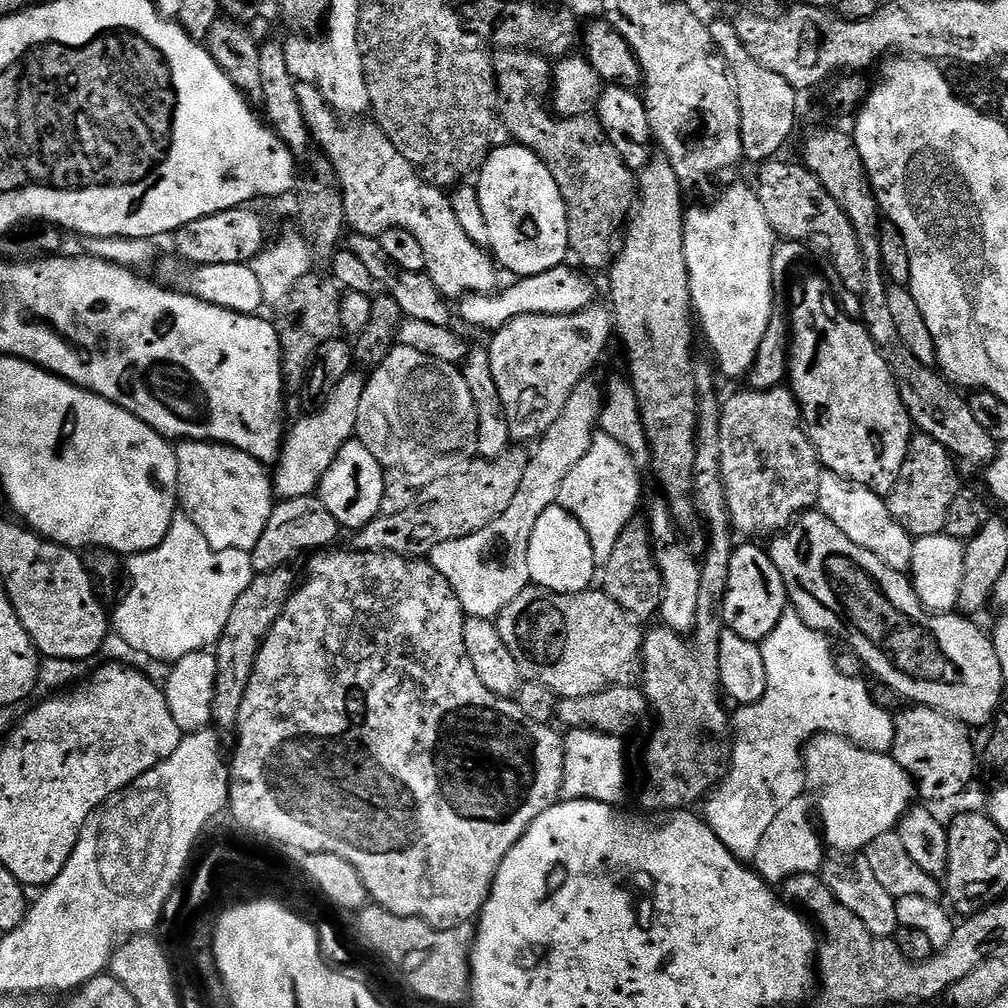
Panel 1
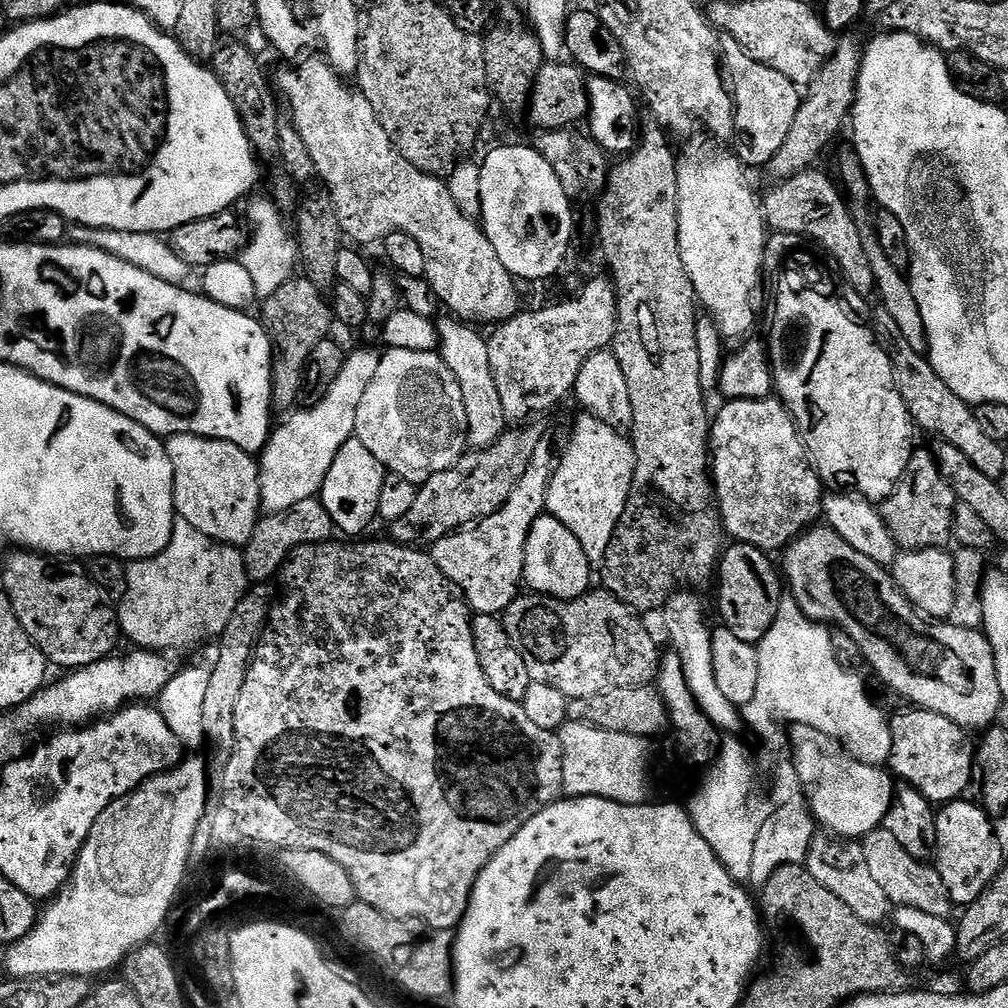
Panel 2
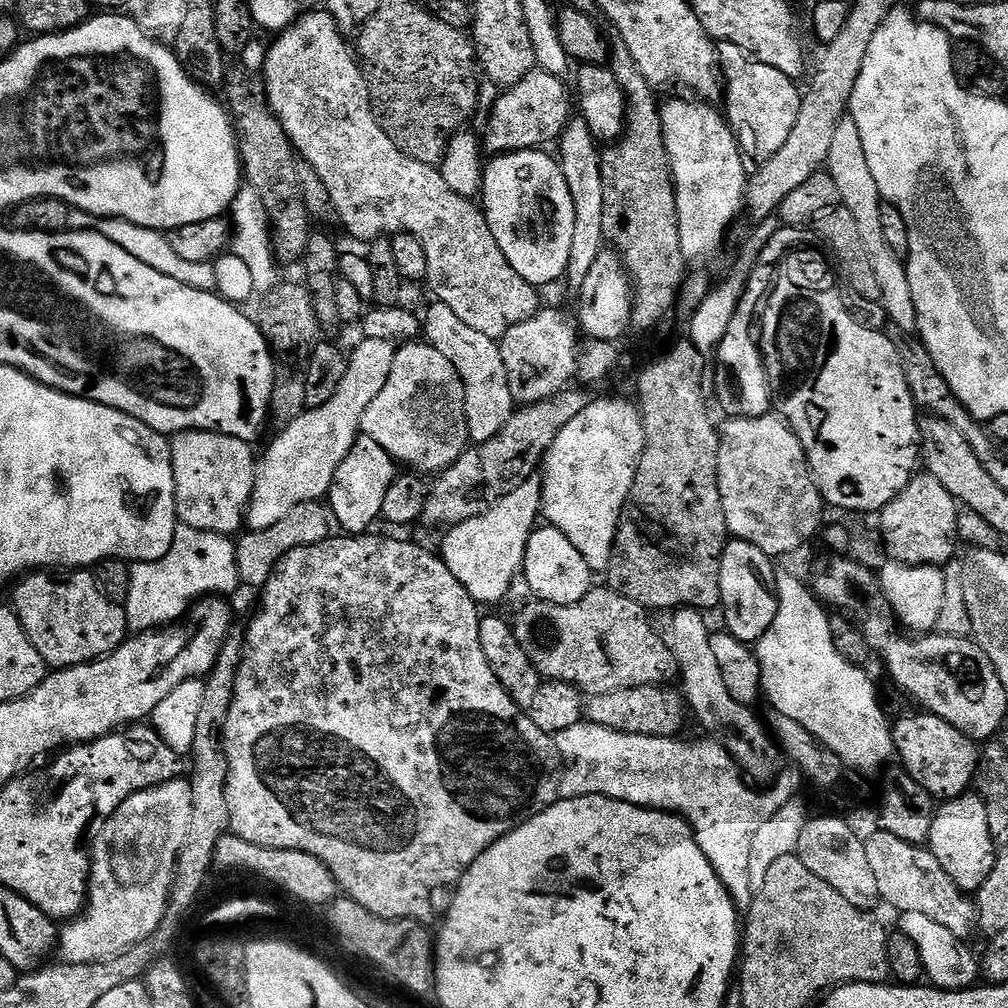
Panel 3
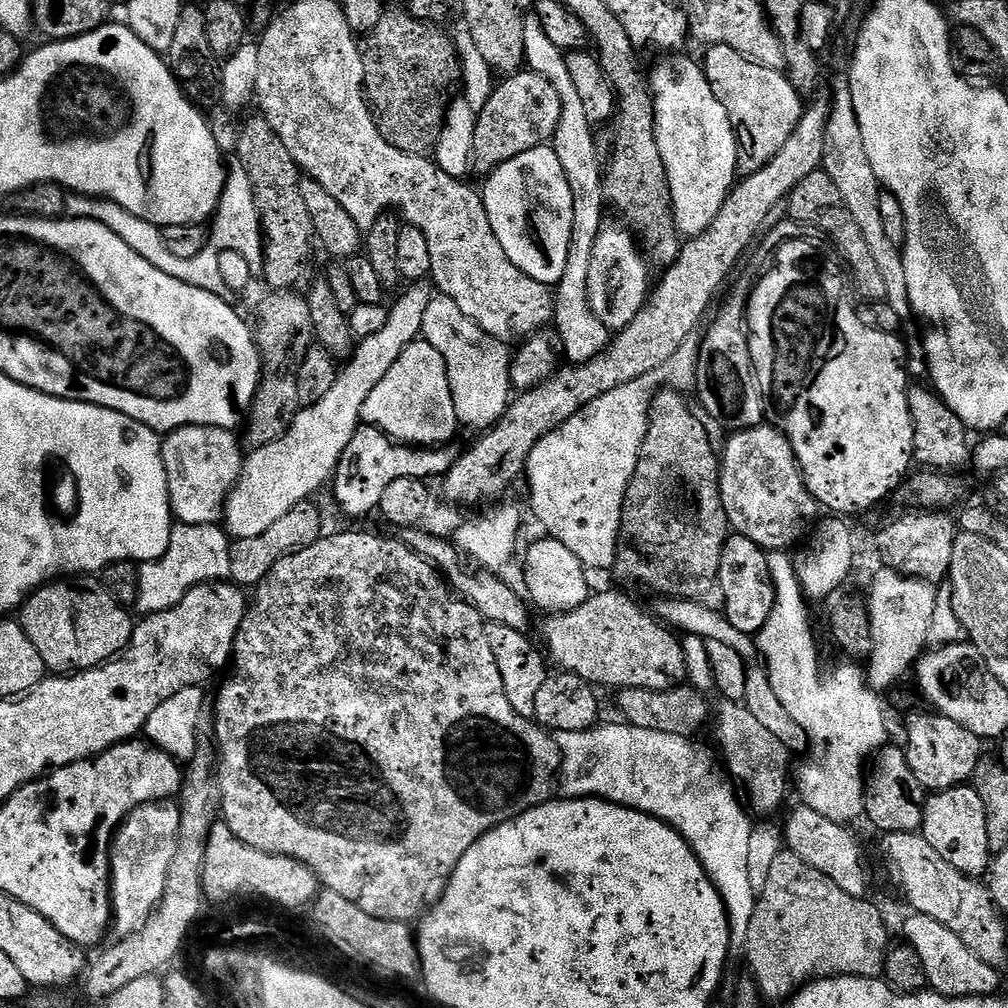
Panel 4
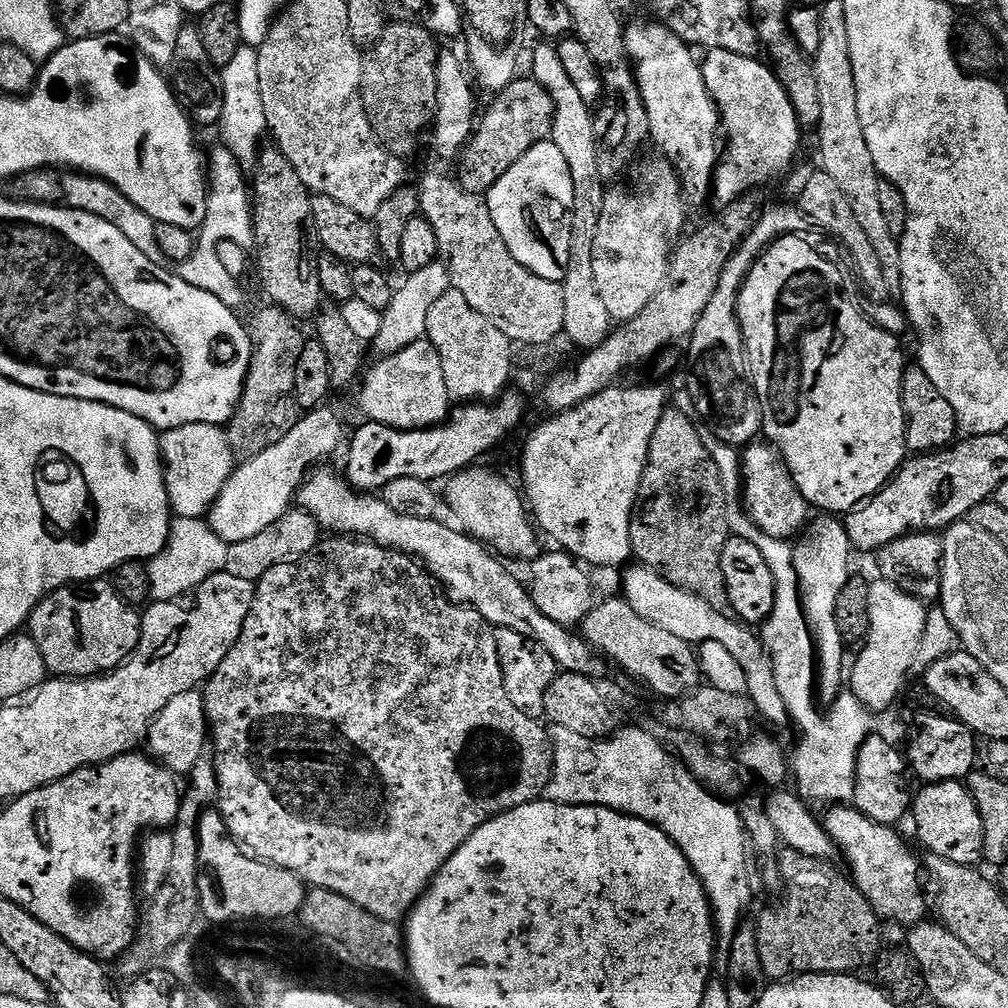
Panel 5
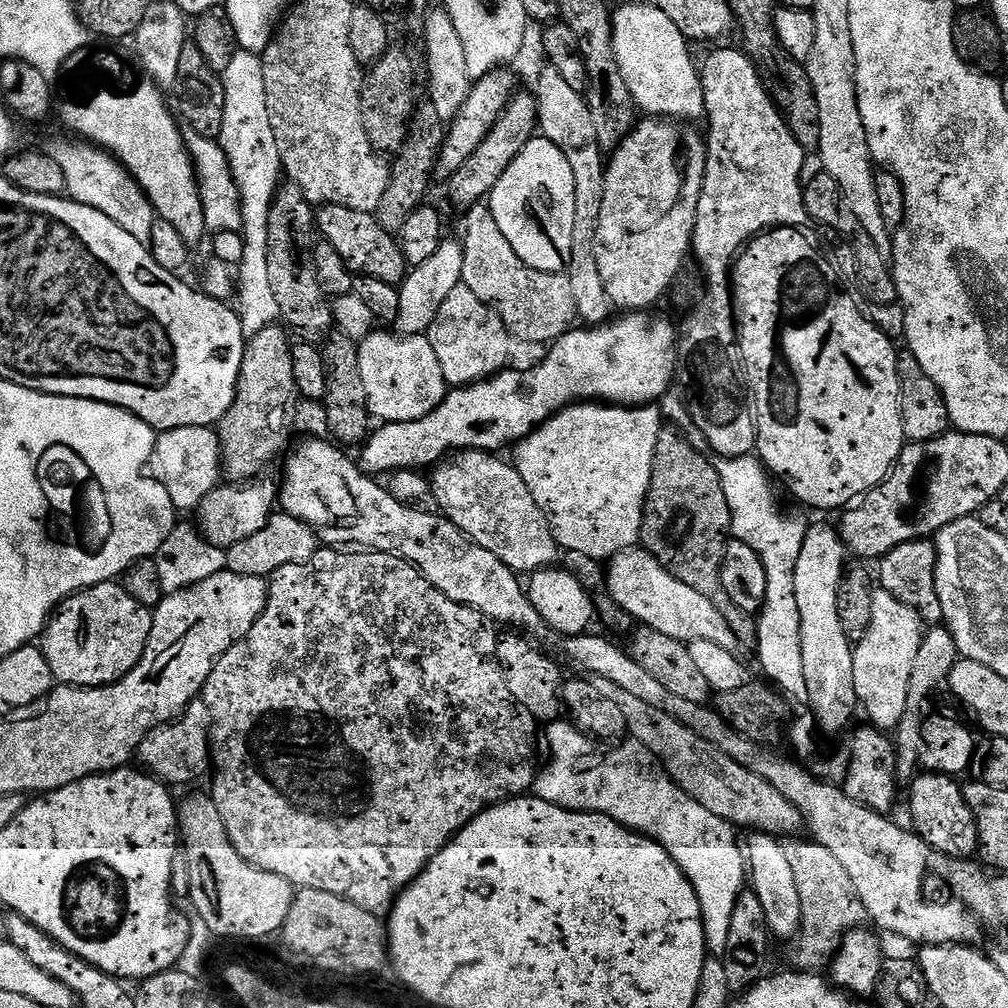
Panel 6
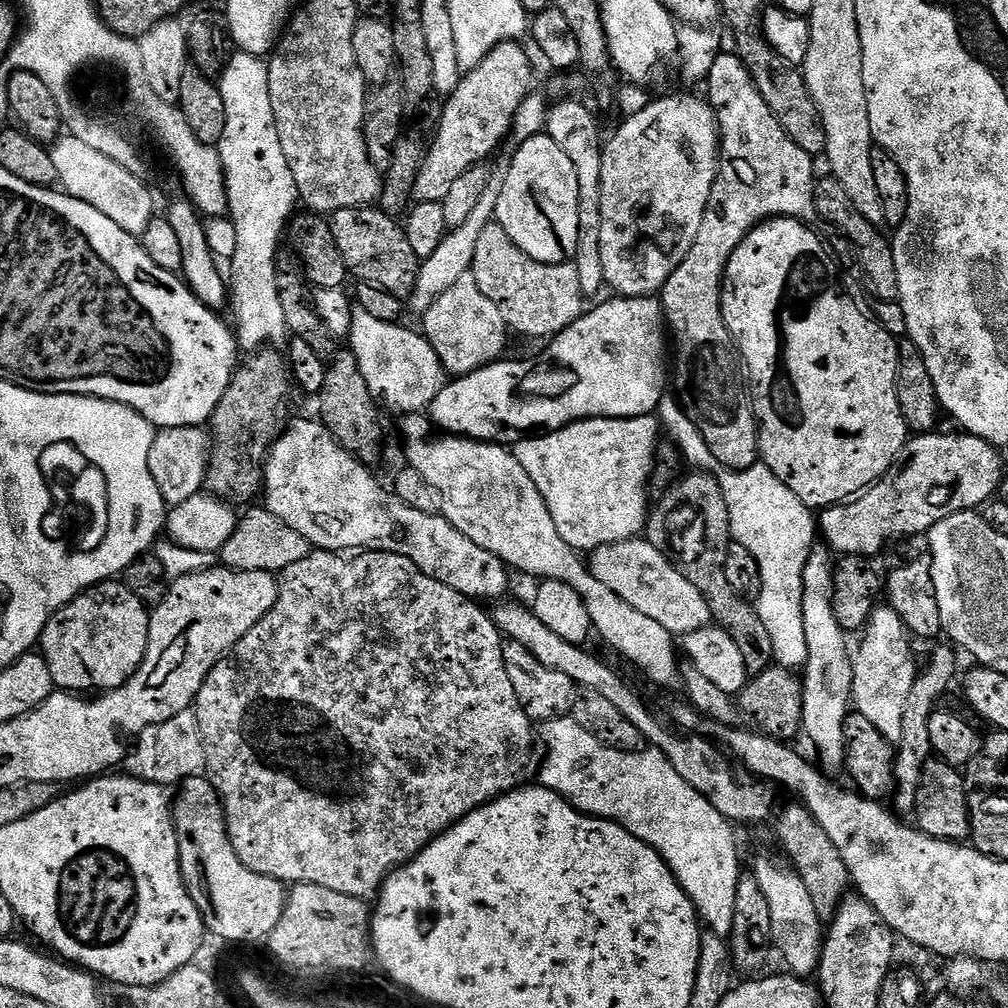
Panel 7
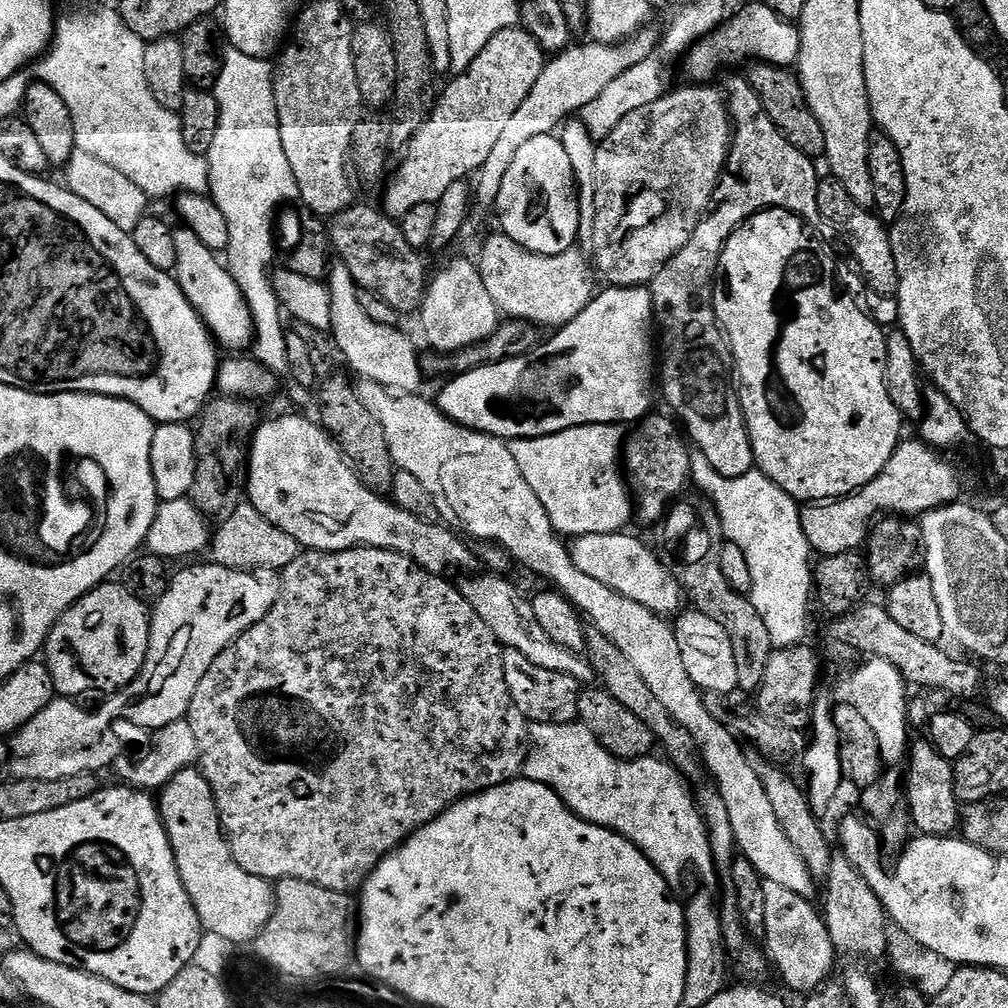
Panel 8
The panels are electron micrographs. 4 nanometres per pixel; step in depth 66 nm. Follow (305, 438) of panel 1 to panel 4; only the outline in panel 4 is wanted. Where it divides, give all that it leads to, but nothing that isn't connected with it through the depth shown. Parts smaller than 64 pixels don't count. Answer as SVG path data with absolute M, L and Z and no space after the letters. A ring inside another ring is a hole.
M416 282L405 287L400 294L396 305L388 308L386 326L382 326L378 334L365 336L357 343L351 360L339 369L330 394L318 398L318 402L308 408L301 408L296 413L296 421L288 427L286 434L282 434L282 438L251 449L245 455L240 482L228 496L222 521L233 541L258 538L258 534L274 526L278 518L290 514L294 506L305 503L327 480L329 483L333 479L346 446L361 427L362 406L370 390L386 378L386 370L390 370L390 366L394 366L394 362L398 362L398 358L421 335L422 314L426 314L426 306L430 306L434 288L431 283Z

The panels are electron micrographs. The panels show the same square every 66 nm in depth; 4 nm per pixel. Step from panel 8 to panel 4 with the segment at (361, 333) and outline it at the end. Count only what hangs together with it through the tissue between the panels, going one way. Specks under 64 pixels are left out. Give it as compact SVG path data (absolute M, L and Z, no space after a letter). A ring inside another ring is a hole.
M417 339L386 370L386 378L370 390L362 406L365 425L380 429L386 436L409 446L448 446L453 442L458 429L454 394L450 390L450 378L446 374L446 362L434 346L424 339Z

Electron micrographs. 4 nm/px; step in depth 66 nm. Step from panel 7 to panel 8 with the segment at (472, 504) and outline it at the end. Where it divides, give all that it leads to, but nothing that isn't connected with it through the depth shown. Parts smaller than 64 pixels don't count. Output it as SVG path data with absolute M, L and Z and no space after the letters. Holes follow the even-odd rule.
M361 379L355 385L355 389L358 398L362 398L362 406L366 406L366 410L370 410L370 414L374 414L378 422L382 422L382 430L386 430L386 442L390 446L390 454L397 469L422 482L426 494L434 498L436 508L440 511L440 520L459 530L465 537L473 536L476 542L500 545L515 563L517 560L522 567L537 572L544 580L549 580L552 583L549 585L563 594L591 627L599 630L606 638L610 638L610 642L614 642L614 646L618 646L618 650L622 650L622 654L630 658L630 662L638 670L638 675L658 697L658 702L662 702L662 706L666 706L666 711L673 718L678 718L678 722L686 726L686 730L690 730L694 742L700 748L703 767L706 772L708 768L709 774L712 775L711 783L722 794L722 802L726 802L726 810L730 814L730 826L734 826L737 849L753 864L758 874L764 880L778 882L778 886L786 886L786 890L794 890L794 894L815 897L817 881L806 866L802 854L798 854L798 850L784 833L777 815L774 814L774 806L770 806L770 798L766 790L762 790L762 782L758 774L754 774L754 766L746 762L745 745L726 726L710 716L706 706L703 705L703 695L696 683L686 674L686 662L682 662L682 650L678 650L675 627L671 623L667 624L669 621L663 615L652 612L636 601L631 601L630 598L616 593L597 579L590 578L589 575L582 574L582 571L578 570L571 560L569 547L560 533L553 528L550 514L546 514L546 506L538 502L538 494L534 494L534 490L530 490L530 485L526 483L526 478L522 478L522 470L518 470L518 462L514 462L514 454L505 441L475 432L446 418L440 407L433 401L431 404L430 401L423 400L423 395L397 394L383 388L378 382L366 379Z

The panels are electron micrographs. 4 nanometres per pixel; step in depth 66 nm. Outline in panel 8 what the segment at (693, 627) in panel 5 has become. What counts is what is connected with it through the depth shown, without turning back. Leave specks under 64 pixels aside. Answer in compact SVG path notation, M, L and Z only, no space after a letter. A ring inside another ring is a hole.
M611 532L577 536L568 546L571 560L582 574L597 579L602 585L630 598L631 601L636 601L663 616L671 616L672 613L675 615L681 609L681 602L684 602L680 584L661 563L659 555L653 549L651 551L642 541L629 534Z

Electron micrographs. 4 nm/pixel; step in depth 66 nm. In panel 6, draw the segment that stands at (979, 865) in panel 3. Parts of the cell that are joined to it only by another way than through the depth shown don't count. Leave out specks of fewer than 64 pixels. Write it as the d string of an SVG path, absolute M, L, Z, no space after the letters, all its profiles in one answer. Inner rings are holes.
M925 771L911 781L910 788L912 801L909 802L908 808L912 811L911 827L916 835L930 845L933 853L940 855L941 852L944 856L952 856L953 861L975 857L980 846L978 826L964 797L963 787L953 777Z

